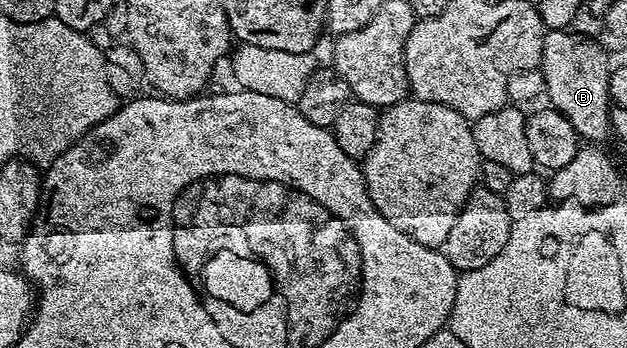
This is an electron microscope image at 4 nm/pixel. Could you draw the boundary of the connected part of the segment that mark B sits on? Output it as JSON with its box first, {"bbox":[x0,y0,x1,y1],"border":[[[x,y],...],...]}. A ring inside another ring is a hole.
{"bbox":[539,29,611,143],"border":[[[569,29],[546,30],[542,43],[542,61],[539,69],[550,106],[569,118],[582,140],[605,143],[610,139],[611,102],[608,77],[611,72],[606,51],[595,41]]]}

